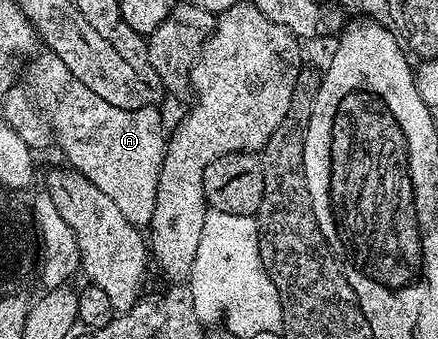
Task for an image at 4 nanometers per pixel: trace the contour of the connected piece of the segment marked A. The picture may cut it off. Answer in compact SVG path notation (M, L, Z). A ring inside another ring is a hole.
M41 51L31 64L30 92L36 107L46 117L52 129L55 147L58 146L64 151L65 158L72 163L69 165L75 171L81 172L90 182L94 182L94 186L98 186L102 194L110 194L111 200L118 206L118 210L122 210L122 214L126 214L129 222L137 226L151 225L154 202L158 194L158 174L162 170L162 158L166 147L166 128L164 132L164 120L159 112L161 109L153 106L138 110L122 110L118 106L110 106L110 102L98 98L94 90L82 86L82 82L78 82L78 78L74 78L74 74L66 70L66 62L62 62L62 58L50 51Z

